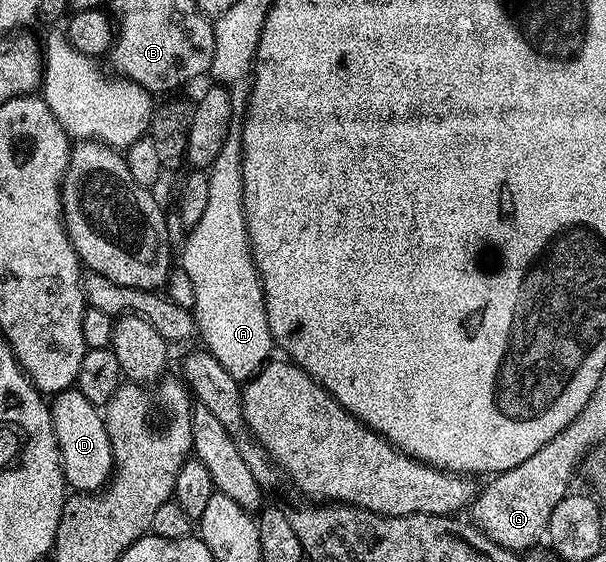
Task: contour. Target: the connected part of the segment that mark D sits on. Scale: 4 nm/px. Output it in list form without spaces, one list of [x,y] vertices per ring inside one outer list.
[[[78,388],[62,390],[49,402],[54,432],[63,461],[63,475],[72,491],[94,494],[111,481],[115,457],[109,440],[107,423],[100,407],[95,406]]]

